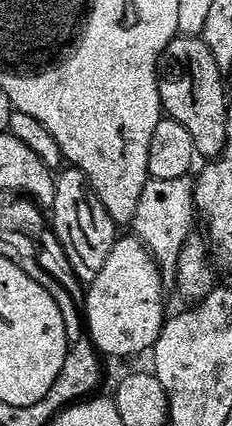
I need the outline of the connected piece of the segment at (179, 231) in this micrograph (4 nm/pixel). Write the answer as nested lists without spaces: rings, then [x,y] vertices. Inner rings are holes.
[[[188,174],[174,176],[170,180],[149,178],[142,188],[142,196],[138,196],[138,206],[134,208],[130,223],[131,233],[152,254],[152,259],[160,269],[161,279],[168,284],[175,283],[178,256],[192,232],[192,218],[196,214],[196,205],[192,199],[193,185],[193,179]]]

